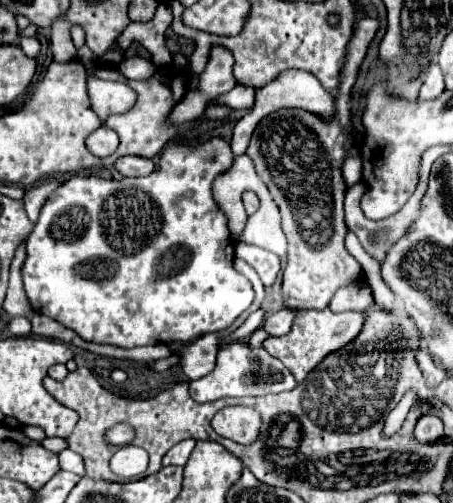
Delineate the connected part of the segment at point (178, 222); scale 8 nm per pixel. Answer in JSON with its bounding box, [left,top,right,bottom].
[21,137,255,347]

